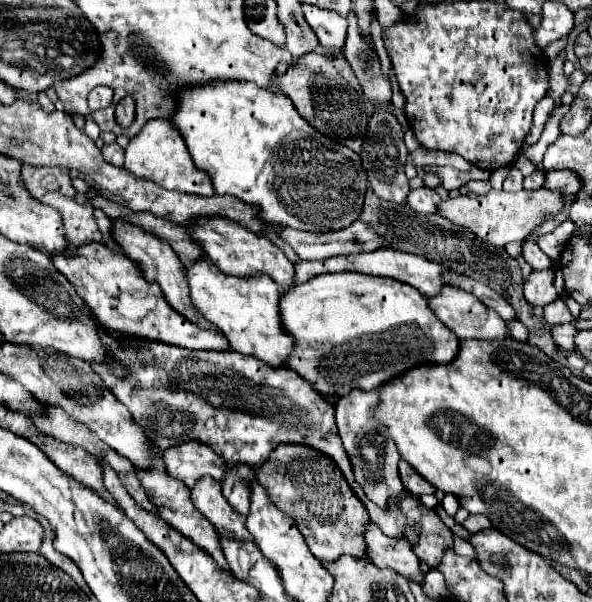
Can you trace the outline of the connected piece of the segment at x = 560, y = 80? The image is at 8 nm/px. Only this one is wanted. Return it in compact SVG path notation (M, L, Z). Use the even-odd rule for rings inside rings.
M562 51L552 62L550 62L550 90L548 94L560 102L560 96L566 92L566 88L570 86L568 84L568 78L563 73L563 64L566 60L566 53Z

